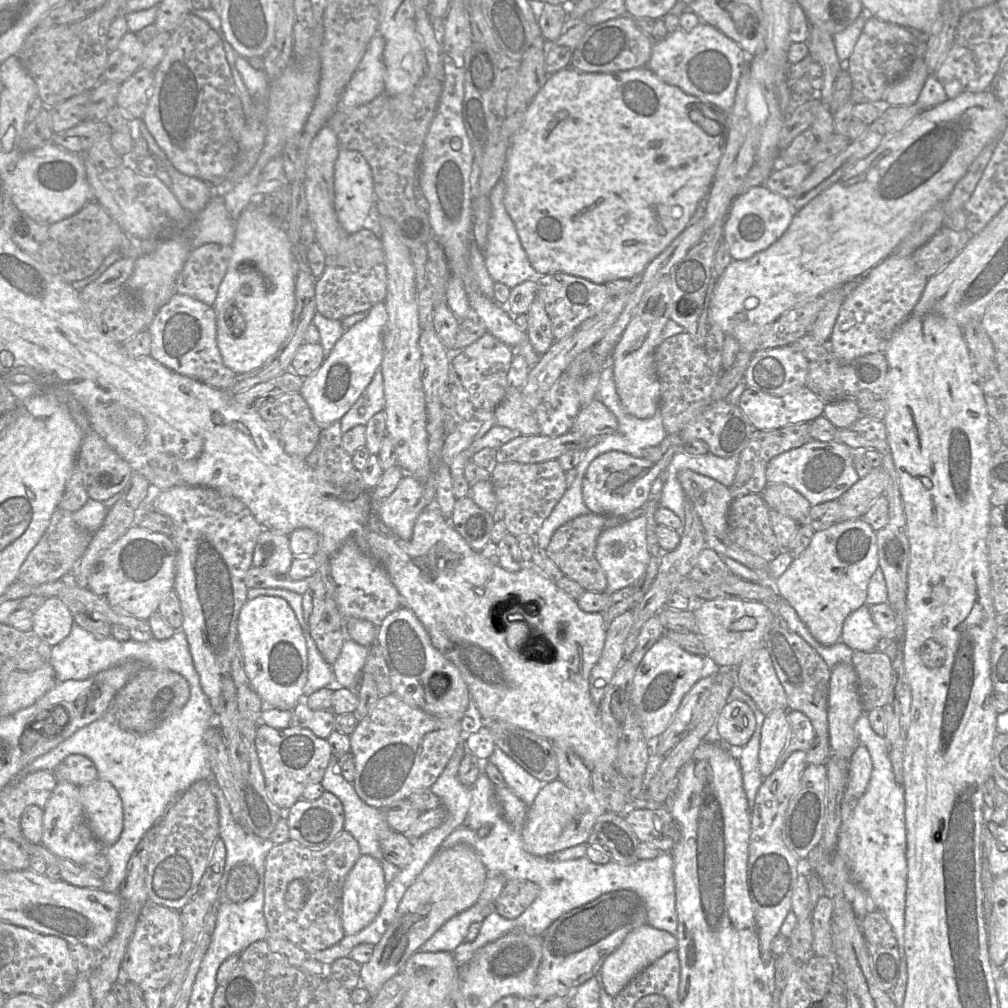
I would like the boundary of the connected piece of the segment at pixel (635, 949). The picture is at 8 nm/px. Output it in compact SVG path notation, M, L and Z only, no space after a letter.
M649 924L638 927L629 933L622 944L604 960L599 971L604 990L614 998L642 970L674 949L677 949L676 936Z

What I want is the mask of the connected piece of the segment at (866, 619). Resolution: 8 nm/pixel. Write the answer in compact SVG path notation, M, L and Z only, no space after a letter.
M862 605L845 619L840 641L853 651L874 651L881 638L871 618L869 606Z

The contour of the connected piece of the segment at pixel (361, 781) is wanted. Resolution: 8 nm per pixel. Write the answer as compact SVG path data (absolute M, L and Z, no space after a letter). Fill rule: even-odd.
M393 694L380 697L349 737L350 752L353 753L355 762L355 779L352 782L354 789L362 801L378 809L407 799L419 789L430 788L446 767L457 746L464 743L460 720L427 713L408 705Z

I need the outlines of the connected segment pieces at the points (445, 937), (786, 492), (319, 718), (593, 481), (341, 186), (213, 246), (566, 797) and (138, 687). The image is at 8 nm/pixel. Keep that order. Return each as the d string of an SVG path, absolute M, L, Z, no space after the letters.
M474 904L447 920L418 951L452 953L465 941L470 925L481 924L492 911L494 911L492 906Z
M782 483L768 484L761 495L770 510L776 510L797 522L806 517L812 506L802 494Z
M300 701L293 709L290 727L311 730L317 737L327 739L334 731L336 715L329 710L312 710L305 701Z
M667 434L658 446L661 452L658 461L636 458L620 451L609 451L599 455L591 462L583 479L582 494L585 505L592 513L601 515L626 515L644 507L654 480L666 472L676 453L684 452L684 443L679 434Z
M340 149L334 166L334 192L334 208L341 226L349 234L363 229L367 216L375 211L375 193L372 169L359 151Z
M214 242L193 248L177 276L176 292L213 307L231 252L230 245Z
M559 779L545 783L528 808L520 830L524 849L535 856L551 856L579 844L586 844L596 820L605 813L591 788L571 789Z
M142 668L116 694L111 708L122 729L144 735L157 729L170 716L180 710L189 698L189 684L180 674L171 670Z

